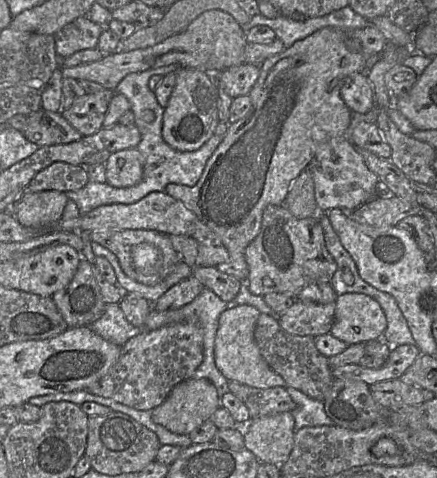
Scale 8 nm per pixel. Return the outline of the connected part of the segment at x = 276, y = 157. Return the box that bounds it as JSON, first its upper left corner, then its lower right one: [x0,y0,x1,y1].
[164,23,387,282]

